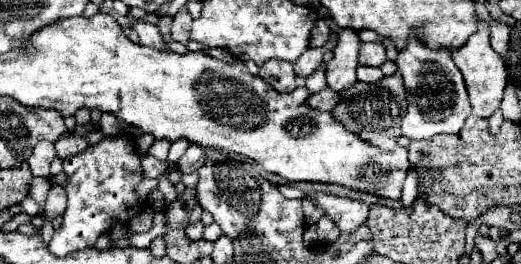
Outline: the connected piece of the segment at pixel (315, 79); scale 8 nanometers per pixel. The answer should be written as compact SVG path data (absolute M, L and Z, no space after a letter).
M321 63L321 65L307 77L307 87L309 87L309 91L313 91L313 93L317 93L317 91L321 91L321 89L327 87L327 83L325 83L325 63Z

